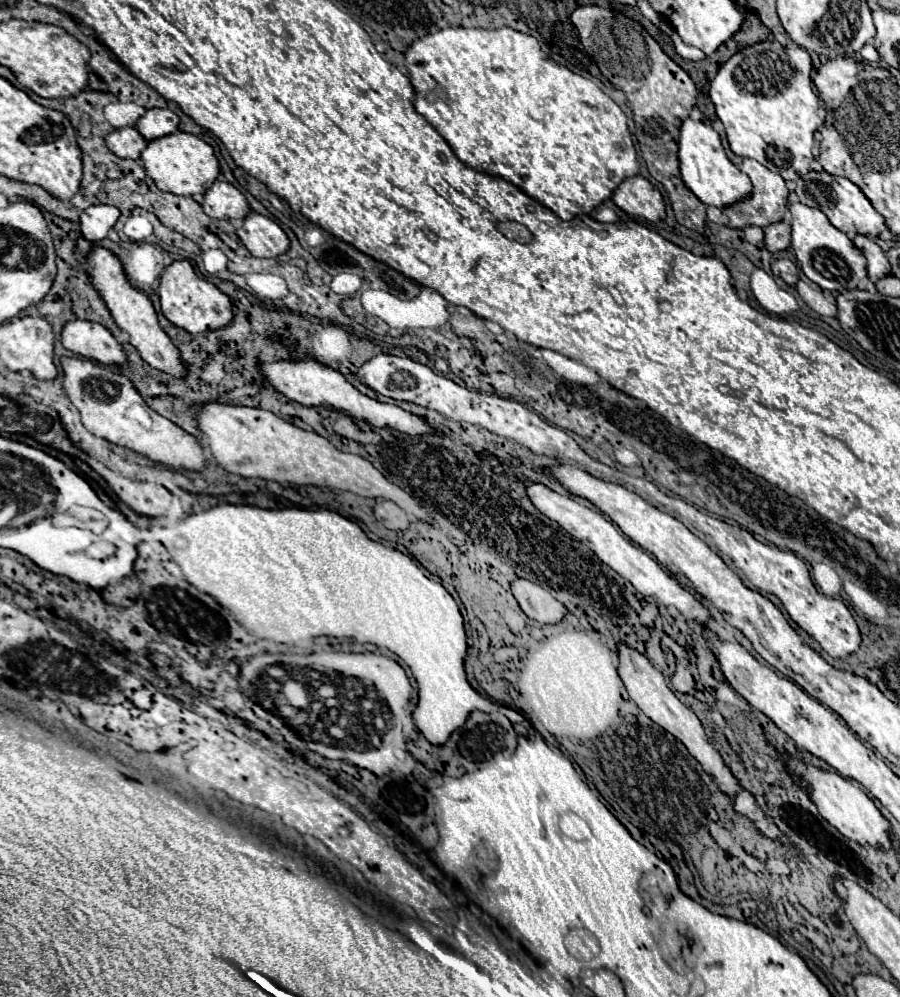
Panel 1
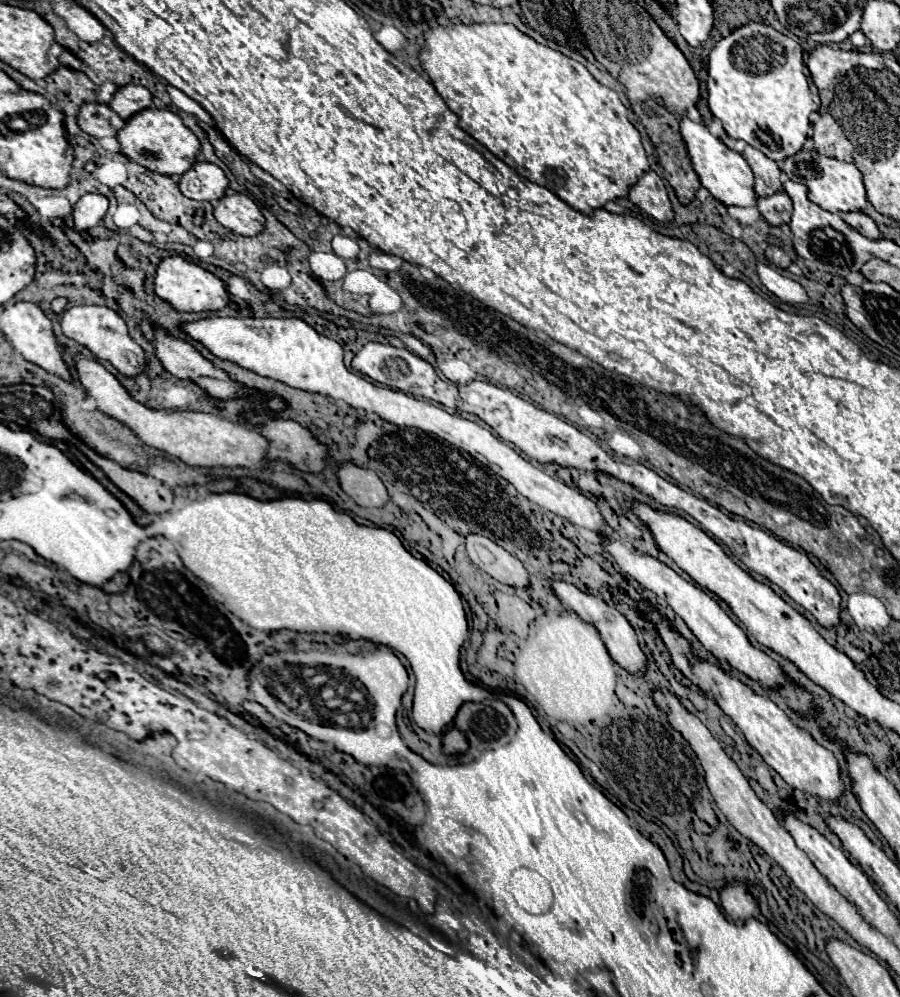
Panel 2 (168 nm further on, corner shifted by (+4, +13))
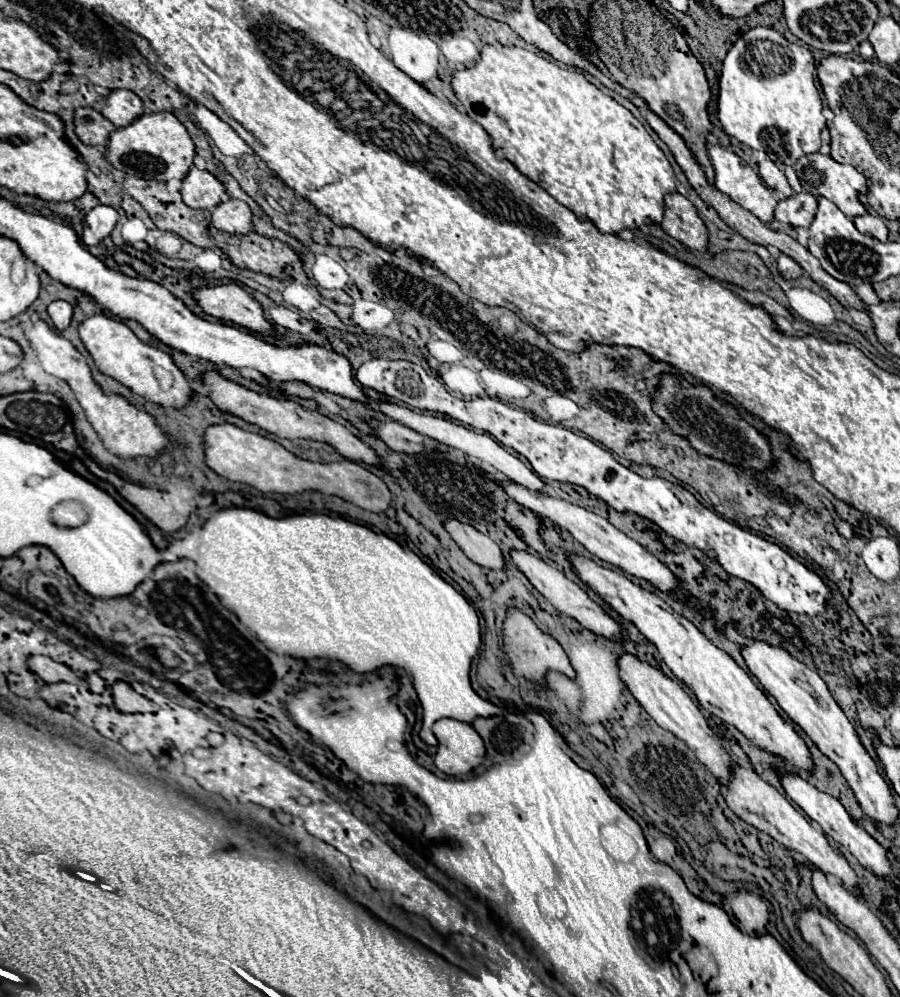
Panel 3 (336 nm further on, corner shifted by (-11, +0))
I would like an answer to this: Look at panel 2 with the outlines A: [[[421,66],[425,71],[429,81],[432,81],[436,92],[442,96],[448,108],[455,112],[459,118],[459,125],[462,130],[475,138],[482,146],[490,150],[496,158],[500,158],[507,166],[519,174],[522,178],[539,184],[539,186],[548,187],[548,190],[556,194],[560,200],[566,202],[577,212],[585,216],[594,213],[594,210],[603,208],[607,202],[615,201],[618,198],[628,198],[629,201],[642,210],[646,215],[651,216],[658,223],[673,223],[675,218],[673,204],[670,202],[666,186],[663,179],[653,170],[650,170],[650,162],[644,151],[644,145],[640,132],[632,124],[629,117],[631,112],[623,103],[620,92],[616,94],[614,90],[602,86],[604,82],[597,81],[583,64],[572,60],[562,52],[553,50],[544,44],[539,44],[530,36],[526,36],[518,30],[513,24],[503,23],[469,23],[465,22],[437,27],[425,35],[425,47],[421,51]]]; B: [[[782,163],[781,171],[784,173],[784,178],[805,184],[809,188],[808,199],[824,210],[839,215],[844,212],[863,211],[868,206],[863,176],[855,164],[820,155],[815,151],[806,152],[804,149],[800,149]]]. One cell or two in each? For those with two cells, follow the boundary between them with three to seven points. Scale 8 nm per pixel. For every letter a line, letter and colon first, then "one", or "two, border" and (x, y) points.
A: two, border (649, 171), (646, 171), (629, 188), (627, 197)
B: one

